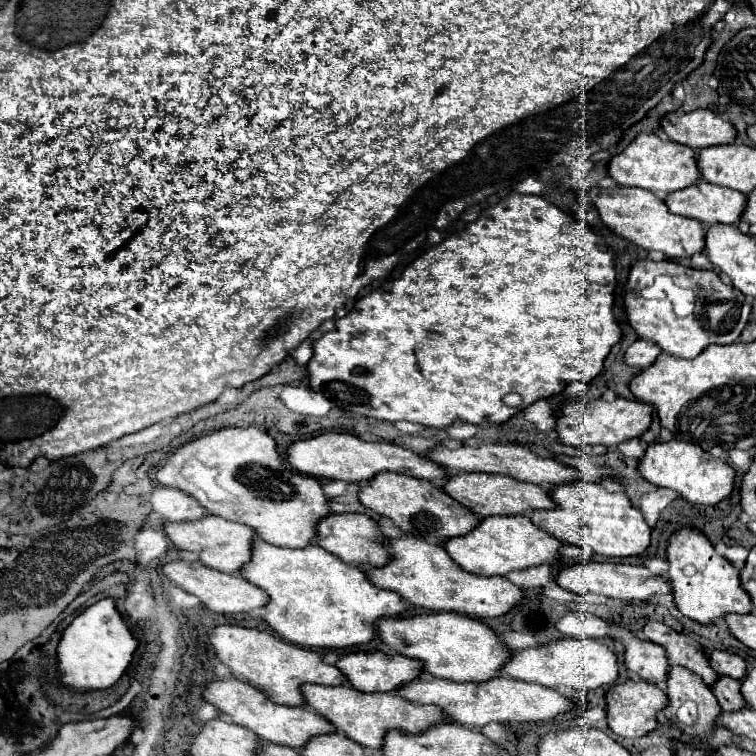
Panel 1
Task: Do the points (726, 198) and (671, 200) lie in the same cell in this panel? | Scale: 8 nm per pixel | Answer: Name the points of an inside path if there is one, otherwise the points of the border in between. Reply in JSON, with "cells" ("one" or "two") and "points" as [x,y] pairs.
{"cells":"one","points":[[676,205]]}

